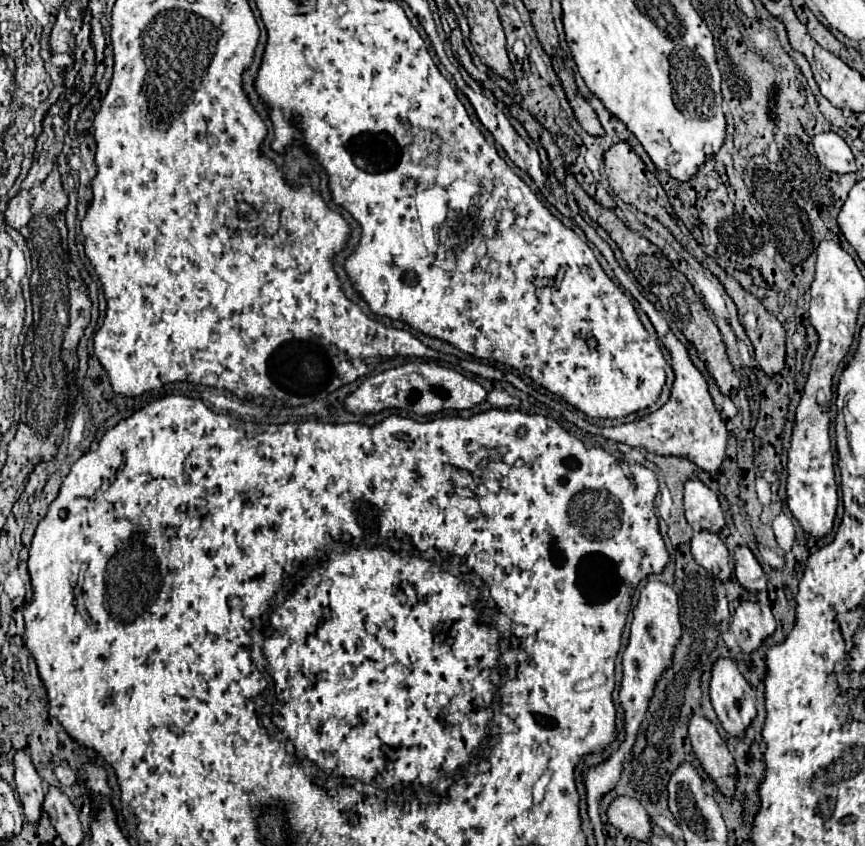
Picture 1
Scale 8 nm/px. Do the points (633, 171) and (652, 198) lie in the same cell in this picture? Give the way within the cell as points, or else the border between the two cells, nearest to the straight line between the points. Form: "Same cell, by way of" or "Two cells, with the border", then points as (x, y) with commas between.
Same cell, by way of (642, 186)

